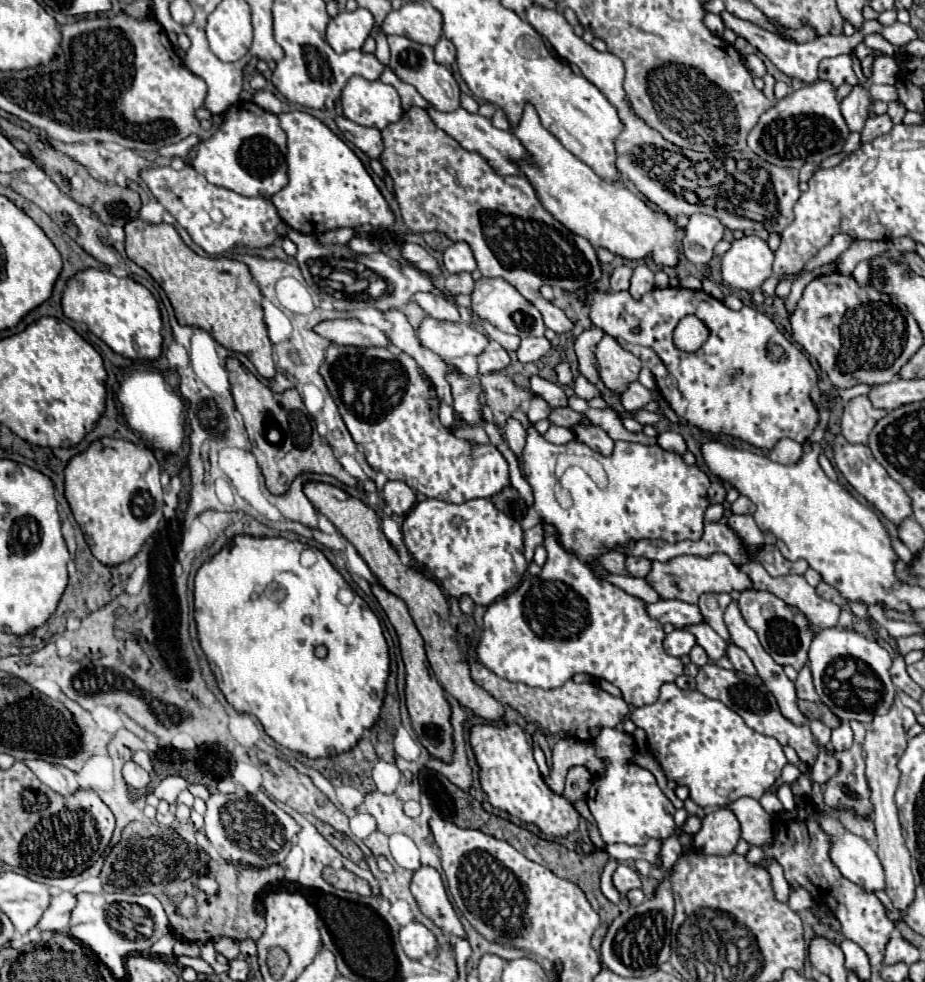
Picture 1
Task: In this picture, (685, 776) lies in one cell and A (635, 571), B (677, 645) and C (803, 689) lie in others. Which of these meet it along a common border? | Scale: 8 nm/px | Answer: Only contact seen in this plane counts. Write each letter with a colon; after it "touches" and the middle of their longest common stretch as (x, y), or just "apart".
A: apart
B: apart
C: apart

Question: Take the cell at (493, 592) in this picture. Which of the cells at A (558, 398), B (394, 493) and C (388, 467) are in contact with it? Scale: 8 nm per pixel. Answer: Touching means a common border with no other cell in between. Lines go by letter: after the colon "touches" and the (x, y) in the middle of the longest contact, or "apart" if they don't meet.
A: apart
B: touches (409, 510)
C: touches (458, 503)

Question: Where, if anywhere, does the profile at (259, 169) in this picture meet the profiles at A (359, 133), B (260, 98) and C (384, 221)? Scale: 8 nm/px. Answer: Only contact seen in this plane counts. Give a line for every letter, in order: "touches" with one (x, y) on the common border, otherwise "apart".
A: apart
B: touches (261, 107)
C: touches (284, 157)

